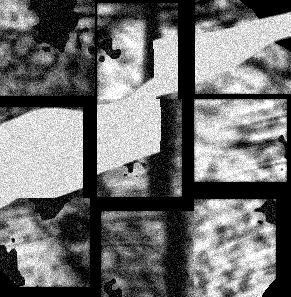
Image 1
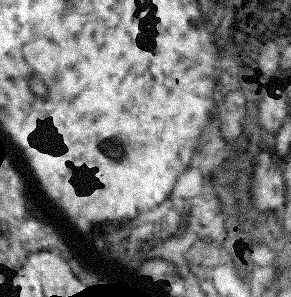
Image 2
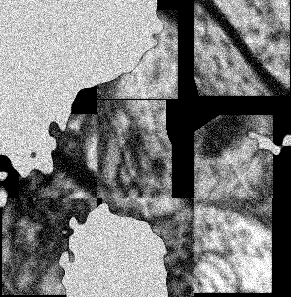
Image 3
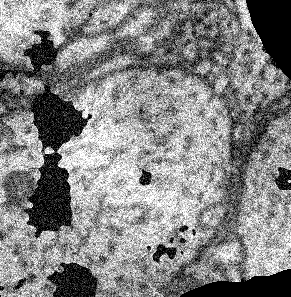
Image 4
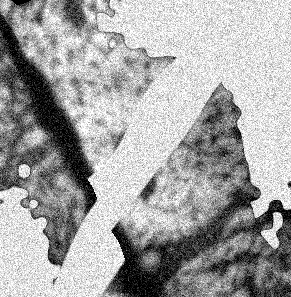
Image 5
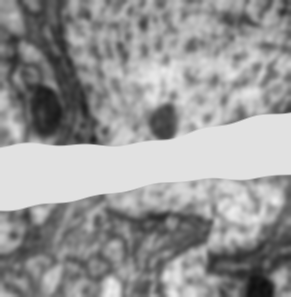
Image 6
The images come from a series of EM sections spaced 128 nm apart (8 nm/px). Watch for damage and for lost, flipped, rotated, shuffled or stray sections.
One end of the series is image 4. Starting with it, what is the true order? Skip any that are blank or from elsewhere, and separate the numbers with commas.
4, 3, 5, 6, 1, 2

